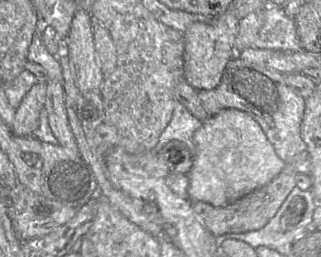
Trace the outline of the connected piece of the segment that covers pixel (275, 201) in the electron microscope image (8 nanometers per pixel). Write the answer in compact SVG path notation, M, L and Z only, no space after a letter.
M290 163L268 184L237 199L224 207L215 207L203 201L193 201L191 205L206 228L216 237L229 233L242 233L261 229L277 213L280 206L296 185L296 172Z

